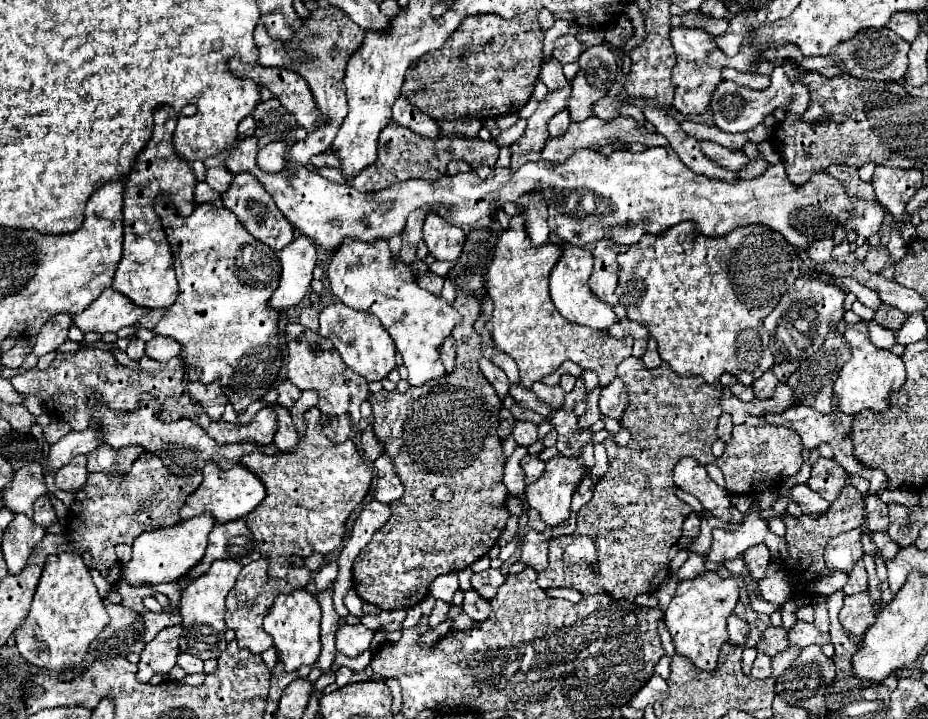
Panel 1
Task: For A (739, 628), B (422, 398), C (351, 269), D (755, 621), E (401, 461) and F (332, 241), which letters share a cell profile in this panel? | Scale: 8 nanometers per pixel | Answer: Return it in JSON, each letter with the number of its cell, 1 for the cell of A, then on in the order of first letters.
{"A":1,"B":2,"C":3,"D":4,"E":2,"F":5}

